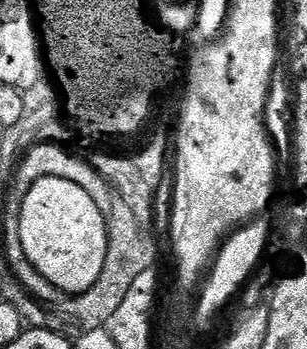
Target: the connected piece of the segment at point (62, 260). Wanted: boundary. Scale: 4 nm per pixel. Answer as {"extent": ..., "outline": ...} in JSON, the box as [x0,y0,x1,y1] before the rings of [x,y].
{"extent":[17,174,109,294],"outline":[[[52,174],[36,180],[20,199],[17,236],[28,267],[35,269],[44,283],[46,280],[61,294],[91,290],[91,286],[99,282],[99,274],[103,274],[103,262],[107,262],[109,231],[102,205],[93,200],[83,186]]]}

